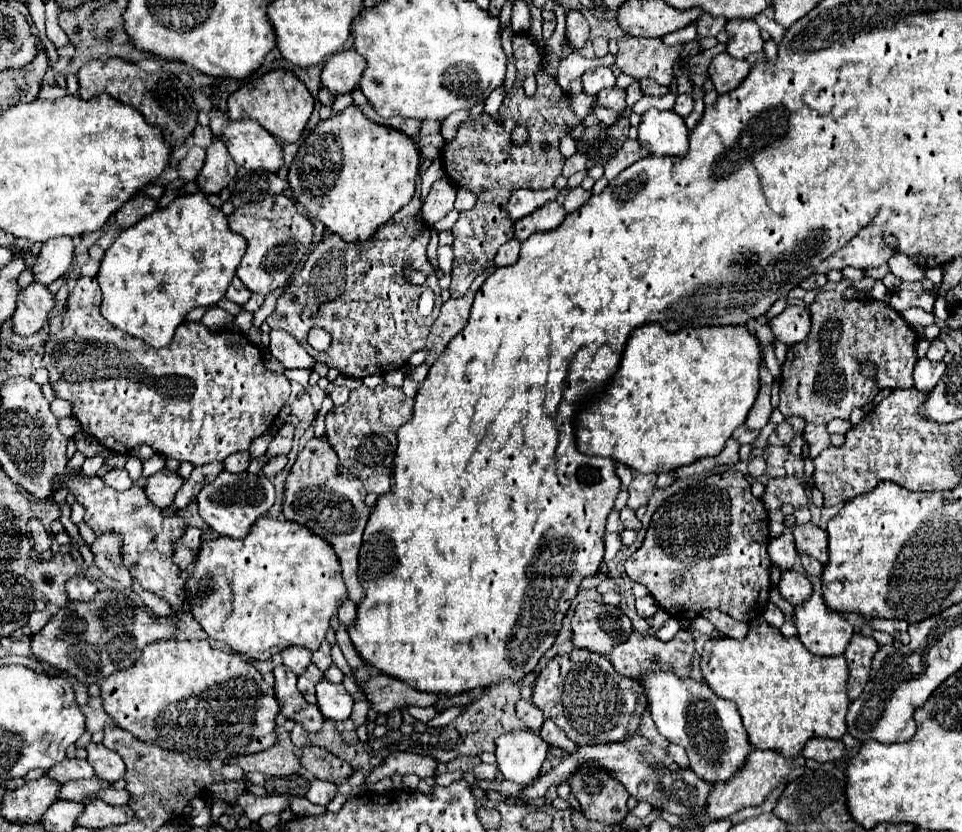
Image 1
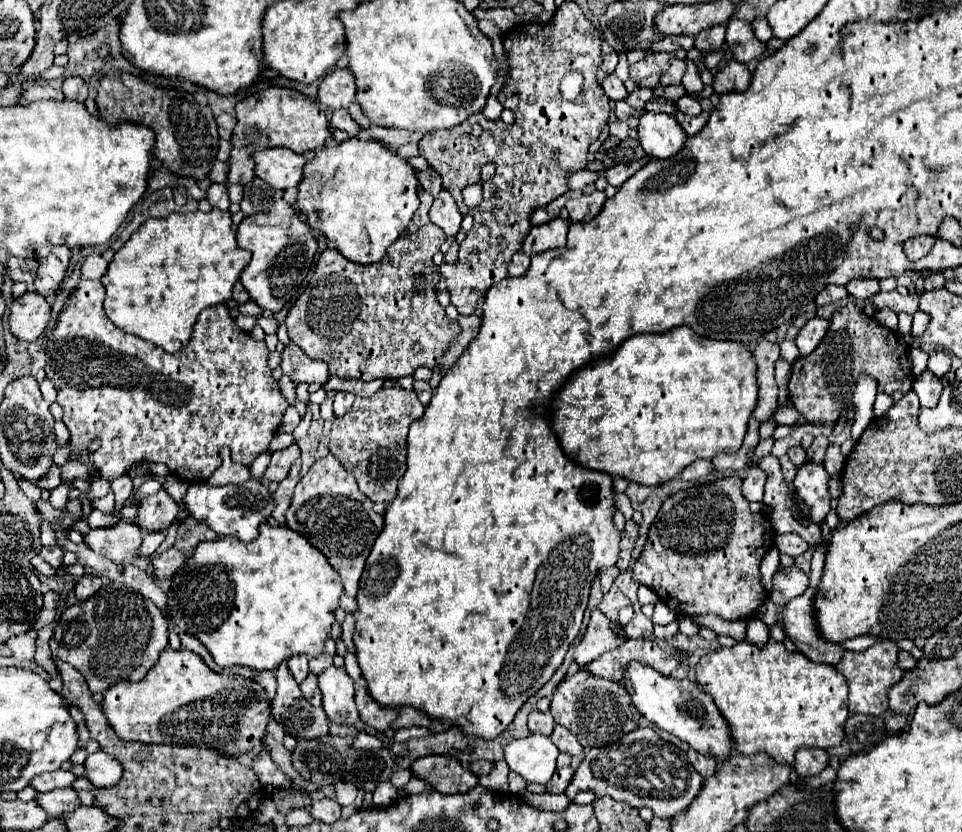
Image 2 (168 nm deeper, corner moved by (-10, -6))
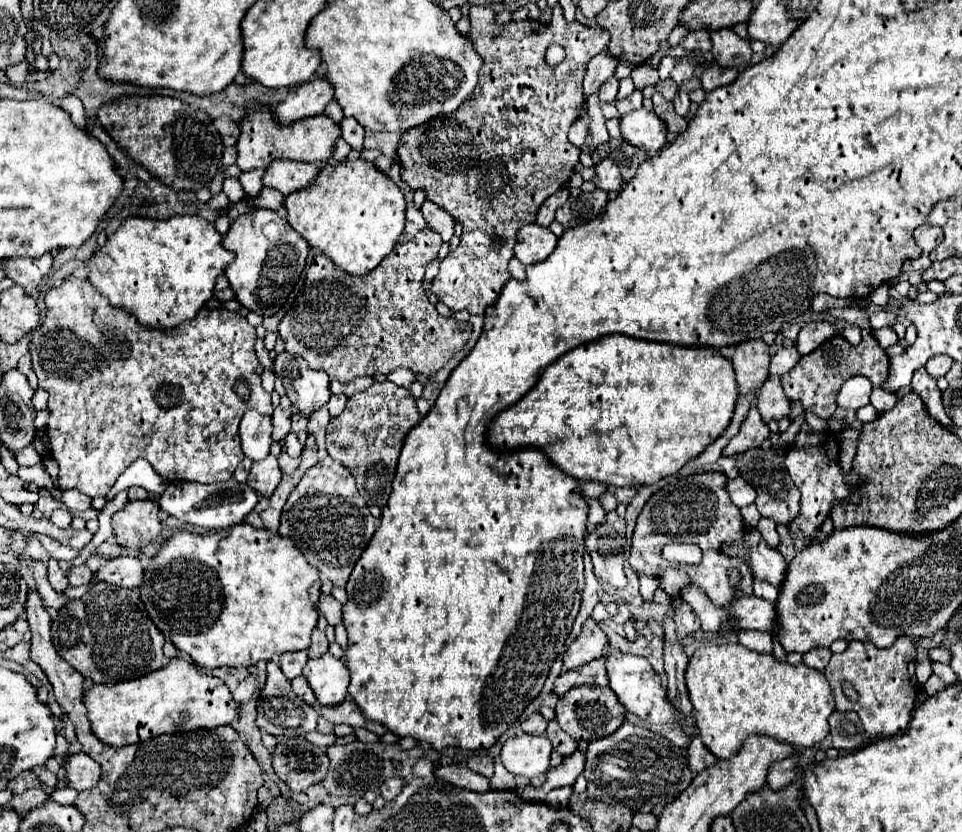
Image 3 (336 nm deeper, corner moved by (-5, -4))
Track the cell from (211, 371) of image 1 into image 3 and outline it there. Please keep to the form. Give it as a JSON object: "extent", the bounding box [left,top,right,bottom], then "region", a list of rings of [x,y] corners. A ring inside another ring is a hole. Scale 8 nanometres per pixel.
{"extent":[29,278,273,498],"region":[[[67,278],[59,286],[53,286],[45,294],[45,306],[47,306],[47,316],[45,316],[43,324],[39,324],[33,330],[29,350],[31,350],[31,358],[33,358],[33,370],[39,378],[39,386],[49,392],[49,406],[47,408],[51,412],[51,418],[47,422],[47,434],[49,434],[49,442],[51,442],[51,456],[59,462],[59,488],[61,490],[75,488],[75,490],[91,496],[91,498],[105,496],[111,490],[111,486],[117,482],[119,474],[127,466],[131,466],[131,462],[135,462],[137,458],[149,460],[151,466],[169,482],[187,480],[187,482],[211,484],[211,482],[223,482],[223,480],[233,478],[237,464],[245,458],[245,454],[241,450],[241,438],[239,438],[239,422],[241,422],[243,414],[247,410],[257,410],[263,416],[273,414],[271,396],[263,390],[261,376],[255,374],[255,370],[259,366],[259,360],[255,356],[257,334],[255,334],[255,328],[247,322],[245,316],[241,316],[239,312],[231,312],[227,308],[201,308],[199,314],[193,320],[179,324],[169,334],[163,334],[159,330],[145,330],[127,312],[113,308],[109,304],[109,300],[91,286],[89,280],[79,280],[79,278]],[[241,380],[245,380],[247,386],[249,386],[247,398],[241,398],[235,392],[235,386]]]}

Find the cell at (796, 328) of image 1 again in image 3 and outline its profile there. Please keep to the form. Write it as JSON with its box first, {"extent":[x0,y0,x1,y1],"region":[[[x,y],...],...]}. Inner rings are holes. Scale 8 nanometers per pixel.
{"extent":[795,322,837,354],"region":[[[809,322],[801,328],[795,340],[795,348],[799,350],[799,354],[809,354],[811,350],[815,350],[815,346],[831,338],[835,332],[837,330],[829,322]]]}

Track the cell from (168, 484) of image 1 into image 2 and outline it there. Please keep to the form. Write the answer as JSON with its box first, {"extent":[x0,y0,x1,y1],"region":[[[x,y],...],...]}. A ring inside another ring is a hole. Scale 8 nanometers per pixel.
{"extent":[134,490,178,532],"region":[[[160,490],[154,496],[142,498],[134,524],[148,532],[166,530],[174,522],[176,512],[178,512],[178,504],[174,502],[174,498],[166,490]]]}

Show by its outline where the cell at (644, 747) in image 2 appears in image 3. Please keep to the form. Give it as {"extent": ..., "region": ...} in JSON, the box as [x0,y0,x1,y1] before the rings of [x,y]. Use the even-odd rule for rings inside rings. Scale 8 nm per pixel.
{"extent":[583,722,693,810],"region":[[[623,722],[623,726],[607,738],[589,742],[585,758],[583,776],[587,778],[587,796],[605,800],[607,804],[623,802],[625,806],[631,806],[631,810],[639,810],[643,804],[665,806],[693,780],[685,748],[681,750],[667,738],[631,722]]]}

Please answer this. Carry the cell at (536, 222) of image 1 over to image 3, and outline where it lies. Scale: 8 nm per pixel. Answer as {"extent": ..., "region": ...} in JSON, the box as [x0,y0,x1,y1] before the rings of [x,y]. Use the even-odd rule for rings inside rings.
{"extent":[515,224,557,264],"region":[[[527,224],[517,232],[517,244],[515,244],[515,256],[525,264],[535,264],[545,260],[557,246],[557,236],[543,226]]]}

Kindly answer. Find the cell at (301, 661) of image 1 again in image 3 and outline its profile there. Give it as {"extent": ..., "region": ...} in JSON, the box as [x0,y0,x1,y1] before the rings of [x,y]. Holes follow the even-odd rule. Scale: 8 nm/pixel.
{"extent":[279,652,307,680],"region":[[[287,652],[287,654],[281,654],[281,658],[279,658],[279,666],[289,680],[293,680],[295,676],[301,676],[305,662],[307,662],[305,652]]]}

